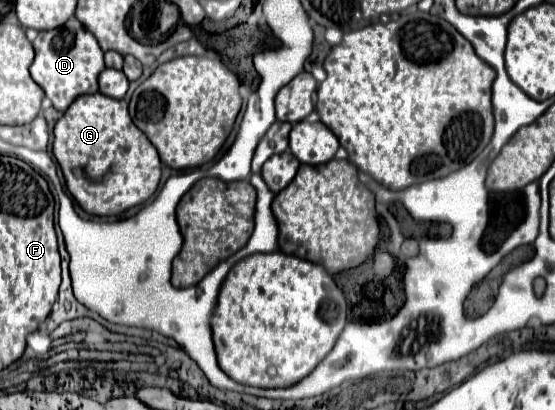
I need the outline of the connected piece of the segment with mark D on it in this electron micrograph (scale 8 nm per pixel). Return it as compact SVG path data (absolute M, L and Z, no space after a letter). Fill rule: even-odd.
M76 17L68 19L58 29L40 31L34 41L34 51L36 59L30 65L30 75L44 89L46 97L58 111L66 111L78 95L98 91L98 75L106 67L104 51L100 49L94 35L76 21Z

